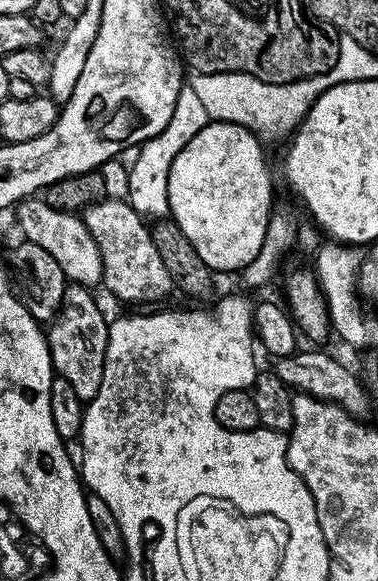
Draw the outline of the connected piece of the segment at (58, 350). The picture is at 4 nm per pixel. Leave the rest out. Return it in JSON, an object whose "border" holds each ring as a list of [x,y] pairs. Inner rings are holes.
{"border":[[[69,285],[63,294],[63,305],[46,328],[47,348],[56,376],[69,381],[70,387],[82,401],[97,397],[107,352],[108,316],[103,316],[99,303],[88,288]]]}

